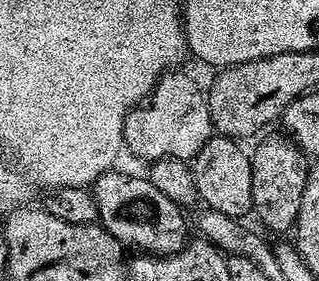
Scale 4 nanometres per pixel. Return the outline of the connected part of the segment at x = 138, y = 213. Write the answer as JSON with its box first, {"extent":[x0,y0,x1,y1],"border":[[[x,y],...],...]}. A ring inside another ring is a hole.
{"extent":[91,171,191,257],"border":[[[110,171],[104,173],[91,186],[94,201],[97,204],[97,221],[102,227],[111,235],[115,235],[115,239],[119,239],[119,243],[124,245],[126,250],[136,251],[141,255],[169,257],[172,253],[178,253],[185,249],[186,245],[190,244],[191,241],[191,236],[189,237],[189,225],[191,229],[191,221],[185,218],[186,210],[171,199],[167,199],[167,195],[163,195],[163,191],[159,191],[159,187],[155,187],[155,183],[151,183],[148,176],[132,177],[129,173],[117,172]]]}

